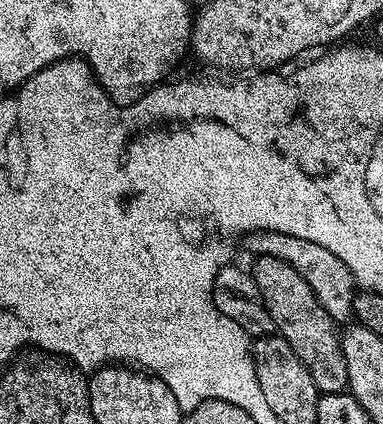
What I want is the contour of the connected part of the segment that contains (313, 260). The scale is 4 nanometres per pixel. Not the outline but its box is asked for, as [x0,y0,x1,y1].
[243,231,355,321]

